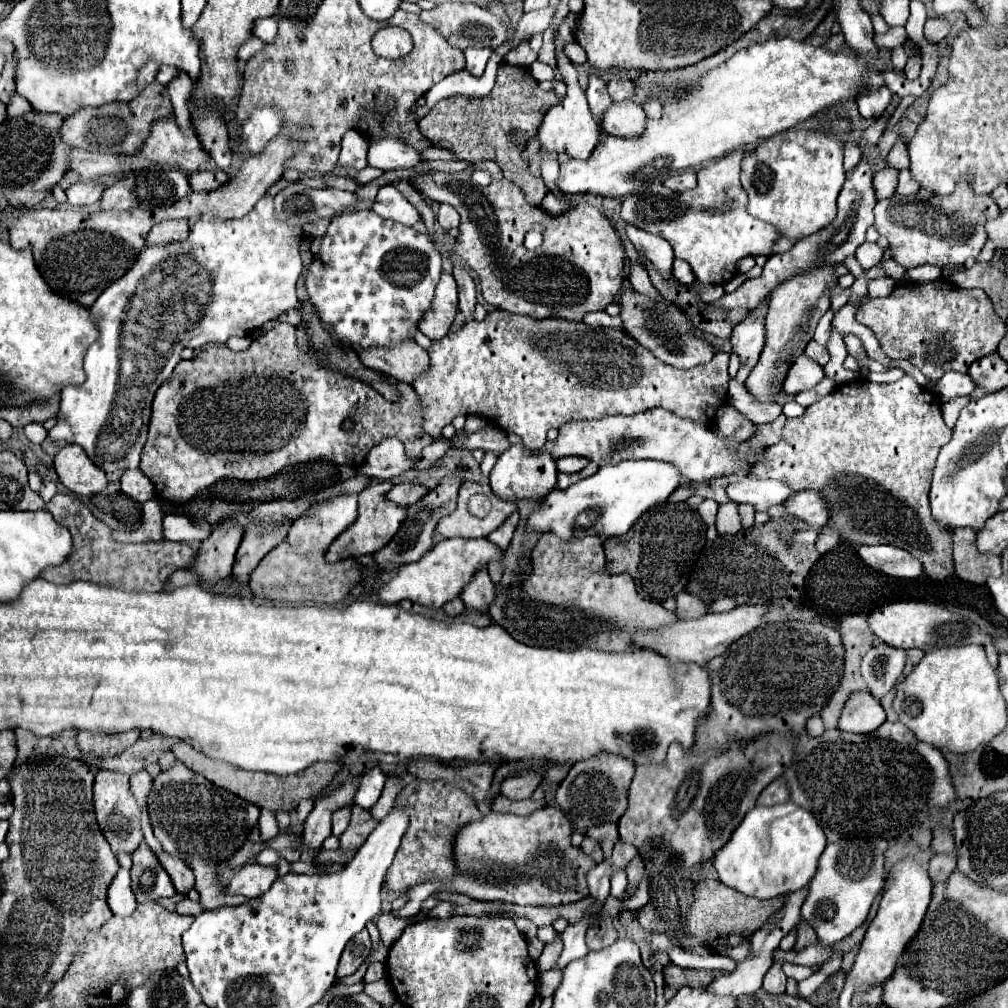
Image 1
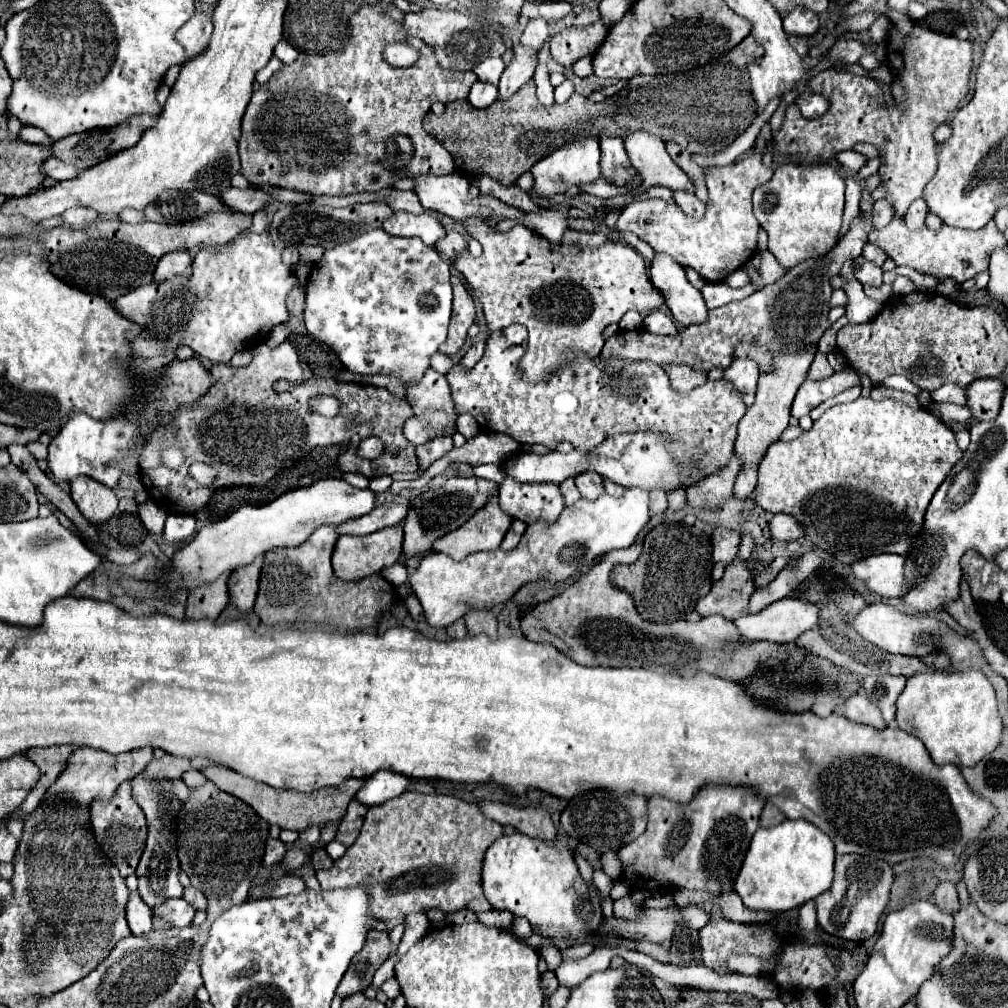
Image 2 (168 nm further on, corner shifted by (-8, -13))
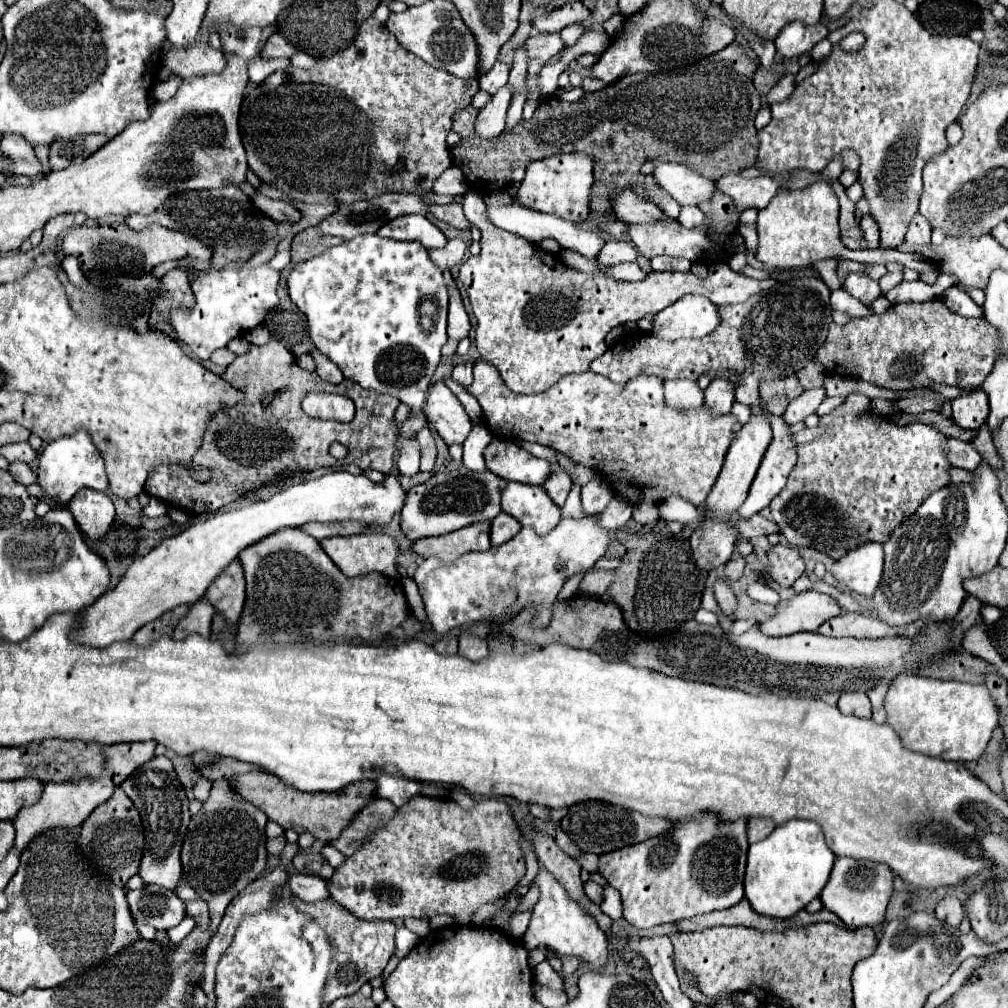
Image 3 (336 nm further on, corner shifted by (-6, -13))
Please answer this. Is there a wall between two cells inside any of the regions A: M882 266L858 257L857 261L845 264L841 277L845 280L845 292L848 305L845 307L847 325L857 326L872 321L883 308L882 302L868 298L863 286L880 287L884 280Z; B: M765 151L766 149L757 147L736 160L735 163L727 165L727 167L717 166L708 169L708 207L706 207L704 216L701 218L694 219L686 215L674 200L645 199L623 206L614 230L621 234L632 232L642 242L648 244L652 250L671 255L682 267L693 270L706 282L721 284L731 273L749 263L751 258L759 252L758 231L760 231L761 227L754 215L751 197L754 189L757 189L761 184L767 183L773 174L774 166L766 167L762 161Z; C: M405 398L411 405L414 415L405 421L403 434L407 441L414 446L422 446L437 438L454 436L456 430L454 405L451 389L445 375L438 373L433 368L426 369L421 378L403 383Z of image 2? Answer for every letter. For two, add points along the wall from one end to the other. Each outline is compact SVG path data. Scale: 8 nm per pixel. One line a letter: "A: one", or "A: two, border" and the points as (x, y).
A: two, border (852, 263), (852, 274), (863, 285)
B: one
C: two, border (414, 414), (433, 407), (442, 409), (454, 419)

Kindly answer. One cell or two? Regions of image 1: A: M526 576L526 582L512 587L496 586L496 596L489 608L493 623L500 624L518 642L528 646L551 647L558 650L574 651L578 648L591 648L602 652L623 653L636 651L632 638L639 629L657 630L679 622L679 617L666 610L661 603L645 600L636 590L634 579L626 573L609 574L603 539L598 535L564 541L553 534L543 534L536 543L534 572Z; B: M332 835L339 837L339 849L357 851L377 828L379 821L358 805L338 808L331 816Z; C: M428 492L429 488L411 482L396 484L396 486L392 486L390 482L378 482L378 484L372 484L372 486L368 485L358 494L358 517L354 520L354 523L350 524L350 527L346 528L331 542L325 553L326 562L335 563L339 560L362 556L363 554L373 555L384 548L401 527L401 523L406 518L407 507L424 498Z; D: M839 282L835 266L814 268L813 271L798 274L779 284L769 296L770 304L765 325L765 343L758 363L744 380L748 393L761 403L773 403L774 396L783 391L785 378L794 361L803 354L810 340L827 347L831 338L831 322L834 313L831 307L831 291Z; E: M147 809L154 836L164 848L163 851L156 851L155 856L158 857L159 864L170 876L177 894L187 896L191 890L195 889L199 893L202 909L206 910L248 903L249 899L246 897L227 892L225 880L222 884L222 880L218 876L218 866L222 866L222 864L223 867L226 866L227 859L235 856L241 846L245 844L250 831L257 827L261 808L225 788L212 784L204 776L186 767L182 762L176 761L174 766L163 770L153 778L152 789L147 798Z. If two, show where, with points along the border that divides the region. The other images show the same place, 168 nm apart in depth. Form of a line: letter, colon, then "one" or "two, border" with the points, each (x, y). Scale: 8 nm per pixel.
A: one
B: two, border (351, 805), (348, 825), (339, 837)
C: two, border (392, 486), (385, 494), (385, 497), (394, 503), (406, 507)
D: two, border (830, 306), (817, 321), (813, 339)
E: two, border (163, 851), (178, 857), (193, 871), (195, 888)

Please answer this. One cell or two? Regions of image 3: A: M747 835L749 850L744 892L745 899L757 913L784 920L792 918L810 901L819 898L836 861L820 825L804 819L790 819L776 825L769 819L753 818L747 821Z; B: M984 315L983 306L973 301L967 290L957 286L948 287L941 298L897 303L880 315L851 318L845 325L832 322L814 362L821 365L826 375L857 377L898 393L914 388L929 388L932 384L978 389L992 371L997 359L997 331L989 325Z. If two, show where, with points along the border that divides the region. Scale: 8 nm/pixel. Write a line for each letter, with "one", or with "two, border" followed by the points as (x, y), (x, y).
A: two, border (777, 825), (764, 838), (749, 844)
B: two, border (941, 298), (954, 312), (963, 316), (983, 318)

